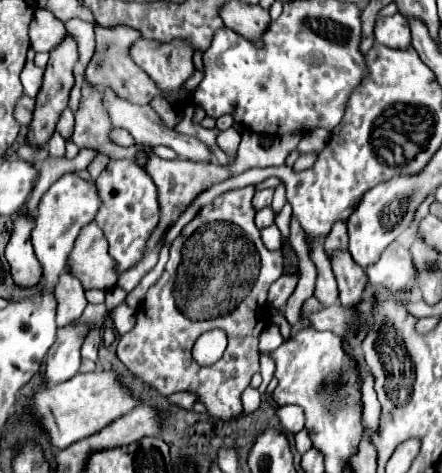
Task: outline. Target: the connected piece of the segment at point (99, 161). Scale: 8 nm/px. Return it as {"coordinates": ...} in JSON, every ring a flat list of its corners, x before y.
{"coordinates":[[96,154,96,156,92,158,92,162,88,164,88,172,90,172,92,180,96,180,96,178,100,176,100,172,104,170,104,166,106,166,108,162,110,162,110,158,104,156,104,154]]}

